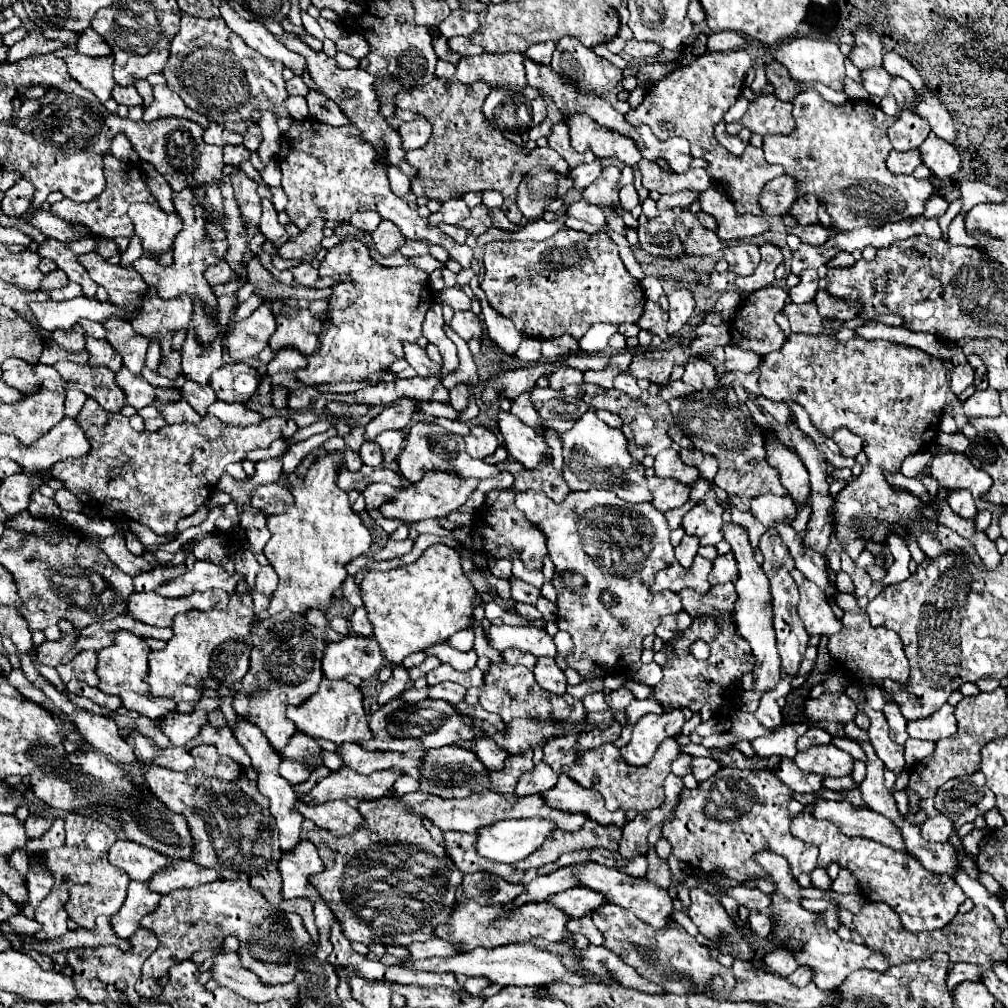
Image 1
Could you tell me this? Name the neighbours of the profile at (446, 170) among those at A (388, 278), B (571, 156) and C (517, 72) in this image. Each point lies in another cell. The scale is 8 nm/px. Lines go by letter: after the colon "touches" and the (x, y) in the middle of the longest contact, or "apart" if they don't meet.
A: apart
B: touches (559, 155)
C: touches (473, 83)

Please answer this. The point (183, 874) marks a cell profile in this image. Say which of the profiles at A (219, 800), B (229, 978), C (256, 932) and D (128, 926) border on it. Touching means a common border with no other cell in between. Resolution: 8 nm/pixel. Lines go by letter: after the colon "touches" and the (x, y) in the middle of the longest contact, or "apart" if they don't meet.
A: touches (206, 868)
B: apart
C: touches (190, 887)
D: touches (152, 890)

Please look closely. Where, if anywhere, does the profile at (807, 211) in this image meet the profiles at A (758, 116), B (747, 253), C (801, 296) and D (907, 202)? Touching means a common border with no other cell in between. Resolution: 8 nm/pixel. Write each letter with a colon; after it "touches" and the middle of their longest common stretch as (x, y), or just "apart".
A: apart
B: apart
C: apart
D: touches (811, 193)

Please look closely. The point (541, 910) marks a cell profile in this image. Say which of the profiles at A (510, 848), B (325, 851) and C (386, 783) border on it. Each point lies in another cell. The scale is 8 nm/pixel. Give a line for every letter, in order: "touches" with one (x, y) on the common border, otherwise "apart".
A: apart
B: touches (446, 921)
C: apart

